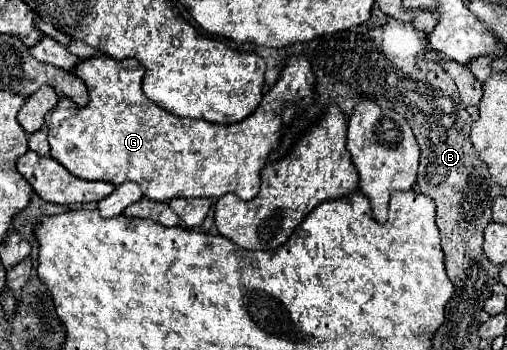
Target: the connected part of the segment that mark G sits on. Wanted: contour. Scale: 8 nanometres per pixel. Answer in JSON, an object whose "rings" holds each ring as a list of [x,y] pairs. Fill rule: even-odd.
{"rings":[[[97,54],[79,62],[75,72],[85,82],[85,86],[89,86],[89,104],[85,108],[77,108],[75,104],[61,98],[61,102],[45,116],[51,158],[61,162],[73,176],[83,180],[105,180],[115,186],[127,180],[137,182],[143,196],[155,202],[167,202],[179,196],[219,198],[227,192],[237,194],[241,200],[255,198],[261,186],[261,170],[267,164],[269,154],[279,146],[279,122],[281,126],[289,126],[293,118],[293,114],[285,116],[283,98],[295,98],[295,118],[315,102],[315,74],[311,70],[311,62],[307,62],[305,56],[289,56],[275,86],[269,88],[257,110],[235,124],[211,124],[207,120],[181,118],[165,112],[161,106],[155,106],[155,102],[151,102],[141,90],[145,68],[135,58],[113,60],[111,56]]]}

